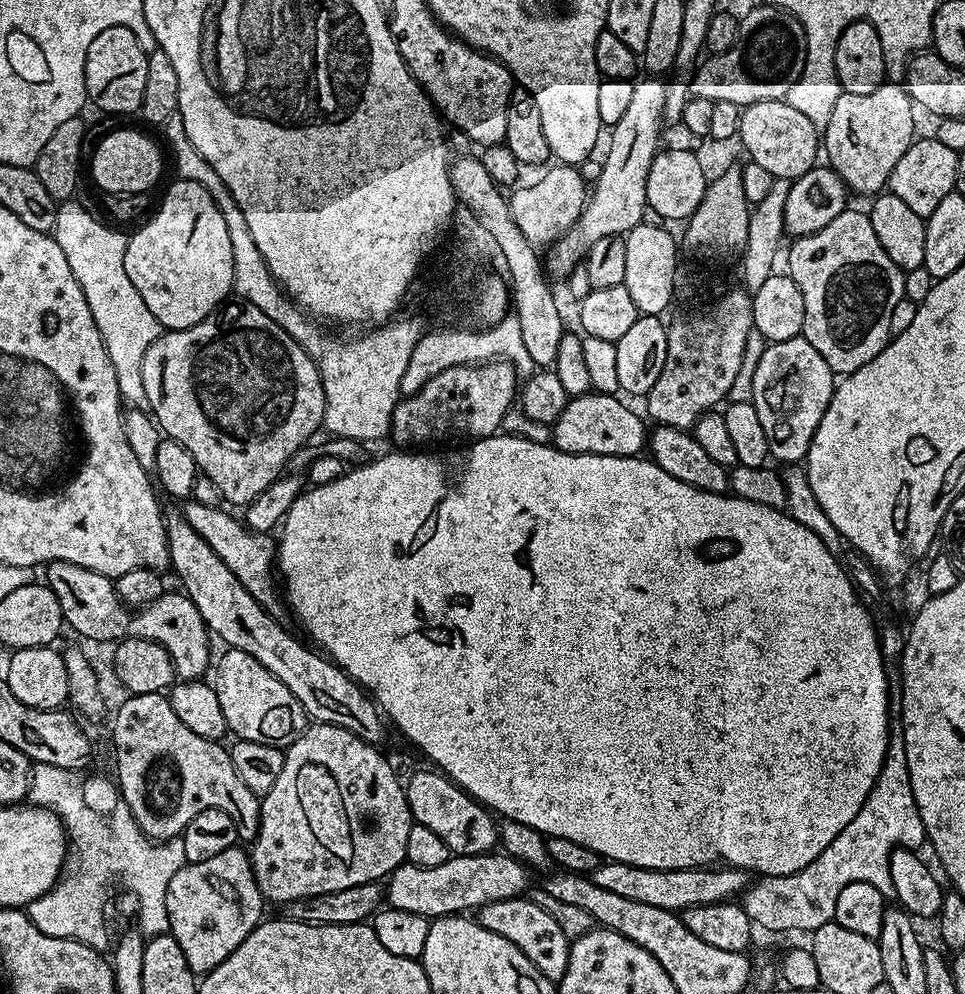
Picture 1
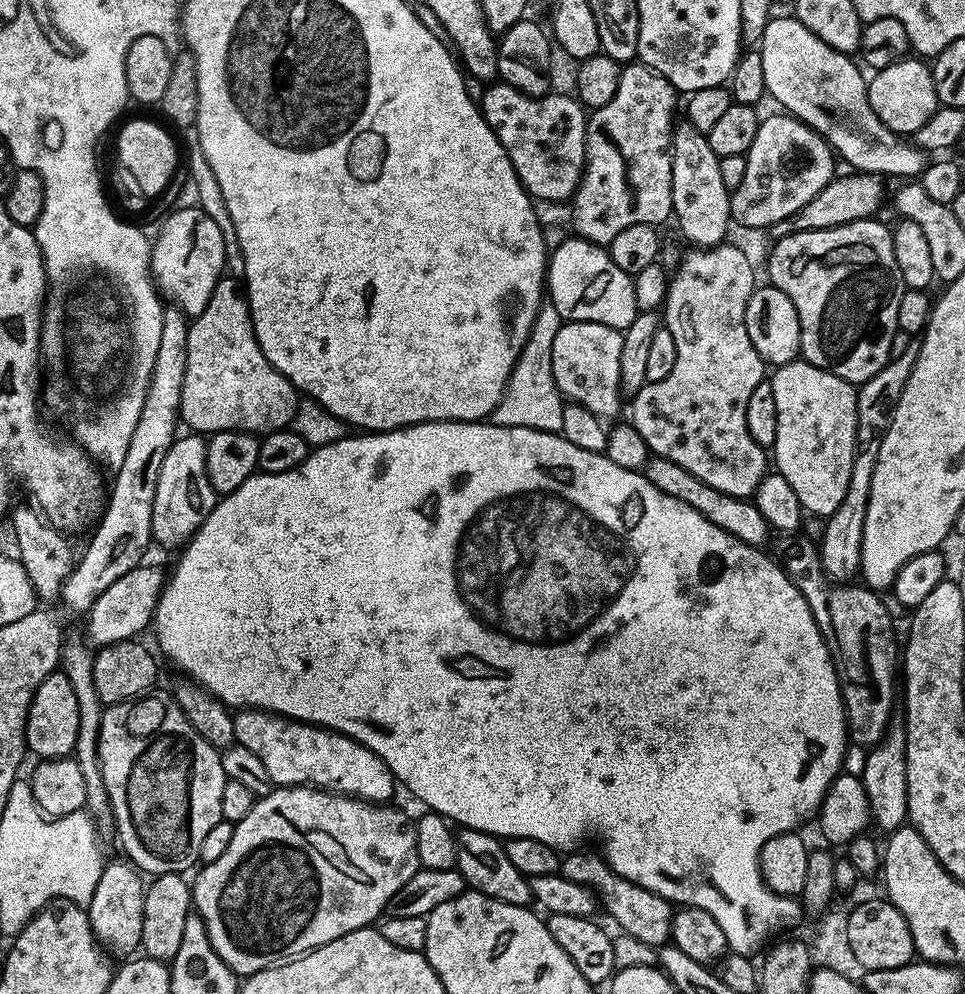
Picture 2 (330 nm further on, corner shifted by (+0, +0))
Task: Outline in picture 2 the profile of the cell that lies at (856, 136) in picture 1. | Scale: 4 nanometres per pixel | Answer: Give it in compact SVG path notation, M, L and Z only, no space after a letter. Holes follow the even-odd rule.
M905 58L879 69L873 75L876 77L872 76L867 81L869 102L874 114L897 134L916 133L936 113L938 107L931 67L923 59L912 59Z

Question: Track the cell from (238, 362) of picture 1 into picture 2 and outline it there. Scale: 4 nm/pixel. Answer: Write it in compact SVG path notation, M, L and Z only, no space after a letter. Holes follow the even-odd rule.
M222 278L216 284L214 294L210 294L206 310L202 310L202 314L194 317L188 326L186 378L182 382L180 395L181 421L185 425L188 423L192 427L189 429L196 434L213 432L267 434L291 425L297 403L296 387L271 364L258 346L258 338L252 325L252 311L248 308L248 298L241 281L236 278Z

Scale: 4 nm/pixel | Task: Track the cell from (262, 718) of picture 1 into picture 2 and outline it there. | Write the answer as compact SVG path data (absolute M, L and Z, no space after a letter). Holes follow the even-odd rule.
M240 710L234 716L234 730L236 743L262 758L262 766L266 766L273 785L323 788L325 792L355 796L372 804L388 804L398 791L395 776L378 754L331 728L303 724L301 720L290 720L274 712Z

